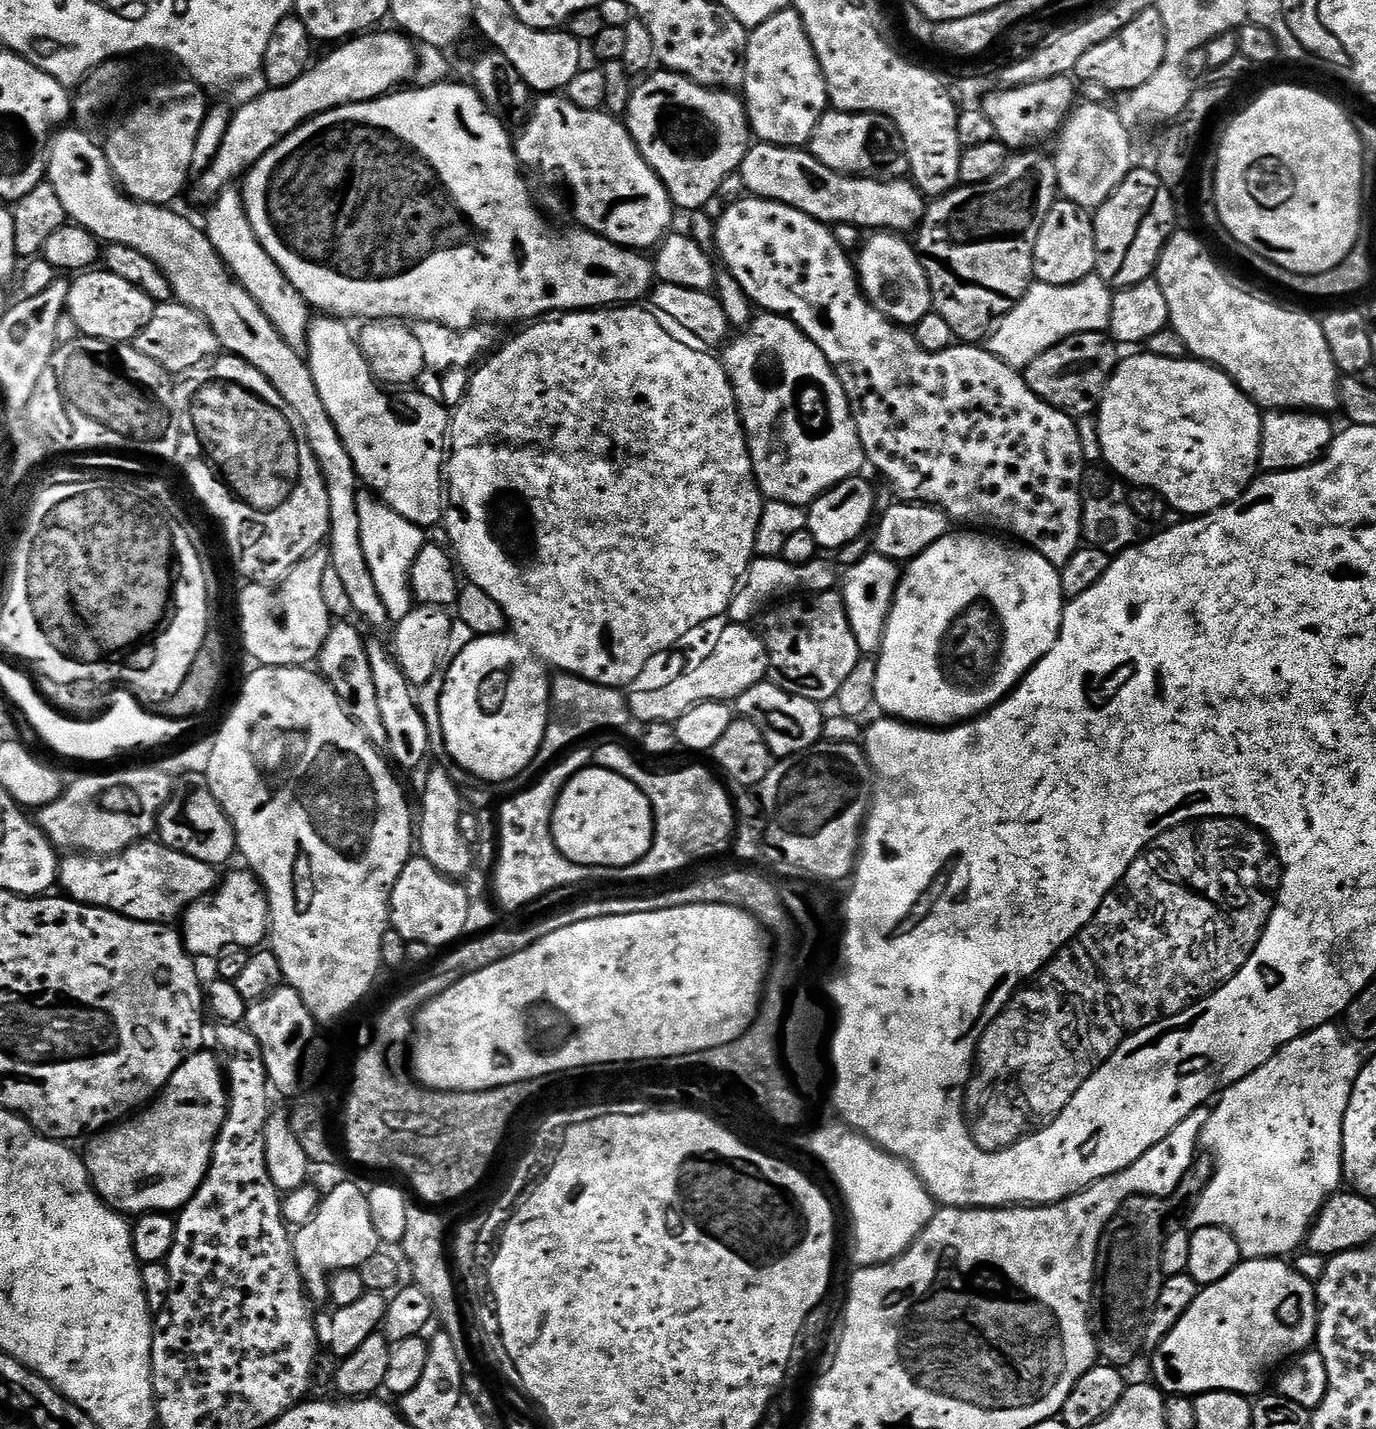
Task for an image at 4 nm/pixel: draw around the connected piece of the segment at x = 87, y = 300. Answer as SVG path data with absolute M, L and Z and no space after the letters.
M88 270L77 275L68 285L68 307L66 314L74 318L81 337L109 340L111 344L135 341L136 335L150 322L157 301L151 300L138 286L118 278L107 270Z

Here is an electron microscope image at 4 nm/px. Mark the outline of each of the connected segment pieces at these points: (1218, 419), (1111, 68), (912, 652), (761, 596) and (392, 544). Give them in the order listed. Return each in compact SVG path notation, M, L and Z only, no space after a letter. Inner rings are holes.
M1147 354L1132 356L1129 360L1127 357L1121 359L1120 363L1117 364L1116 372L1110 378L1104 396L1100 400L1098 423L1100 426L1100 441L1102 442L1102 460L1121 480L1129 485L1154 488L1158 494L1162 494L1162 498L1171 511L1180 512L1185 518L1208 516L1210 513L1218 511L1219 508L1223 508L1226 504L1233 504L1249 488L1252 481L1257 479L1258 469L1260 468L1261 419L1261 409L1226 373L1220 371L1214 364L1205 364L1203 360L1195 358L1171 360L1170 358L1158 358Z
M1159 7L1142 10L1130 26L1126 26L1114 38L1102 42L1102 46L1094 46L1082 58L1078 58L1078 66L1074 73L1080 82L1097 83L1110 94L1116 92L1135 93L1138 86L1146 86L1154 74L1158 74L1158 66L1166 58L1166 26L1162 22Z
M956 530L943 536L934 546L930 546L921 556L913 560L903 569L900 584L896 587L896 596L892 600L892 609L886 622L884 641L876 660L876 702L875 707L881 708L888 718L905 721L917 726L951 726L977 719L989 712L1000 701L1005 700L1024 675L1048 653L1060 636L1060 627L1064 617L1065 599L1060 585L1060 573L1057 565L1050 563L1042 554L1032 551L1027 546L1011 548L1003 544L992 534L980 530Z
M761 556L753 559L748 568L748 573L745 574L740 587L732 596L732 601L726 613L727 619L734 624L748 624L752 622L756 615L759 617L769 606L799 593L796 592L799 588L802 590L801 593L804 594L833 591L838 584L837 565L833 564L828 560L822 560L822 558L812 559L808 564L802 566L792 565L783 558L774 556Z
M361 491L358 496L358 518L362 525L362 550L366 553L366 562L370 565L370 575L374 577L378 594L386 606L389 621L406 618L414 607L410 574L418 554L426 543L426 532L416 527L402 514L398 514L371 491Z

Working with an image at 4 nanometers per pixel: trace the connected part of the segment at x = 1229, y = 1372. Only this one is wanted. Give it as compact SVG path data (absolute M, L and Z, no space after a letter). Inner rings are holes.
M1280 1258L1244 1260L1226 1278L1201 1287L1198 1298L1182 1314L1178 1326L1151 1353L1152 1376L1157 1388L1173 1396L1201 1396L1204 1392L1233 1392L1255 1397L1263 1393L1267 1368L1279 1360L1309 1351L1316 1343L1320 1304L1316 1300L1316 1285L1296 1272L1291 1263Z

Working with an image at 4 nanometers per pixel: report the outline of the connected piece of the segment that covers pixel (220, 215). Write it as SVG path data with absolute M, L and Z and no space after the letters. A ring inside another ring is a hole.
M236 190L223 192L207 212L208 237L216 253L223 258L228 271L246 290L246 294L250 294L254 302L261 307L262 313L273 323L278 334L286 338L289 346L297 350L303 349L308 339L308 329L314 319L313 309L302 298L302 294L294 290L294 286L286 278L286 274L282 274L274 258L266 254L262 242L258 242L244 209L243 195Z

